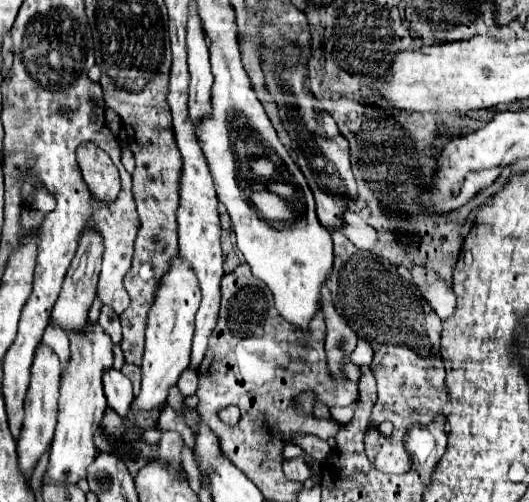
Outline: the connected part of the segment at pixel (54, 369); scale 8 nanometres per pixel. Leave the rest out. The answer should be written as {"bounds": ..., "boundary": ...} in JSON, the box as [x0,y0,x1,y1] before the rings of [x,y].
{"bounds":[18,343,62,475],"boundary":[[[40,343],[40,347],[36,349],[36,355],[34,355],[34,363],[32,363],[32,371],[30,371],[30,387],[28,387],[28,395],[24,401],[24,411],[26,411],[24,429],[18,439],[18,457],[20,457],[20,469],[24,475],[30,475],[34,471],[40,455],[46,449],[50,449],[54,427],[56,427],[60,373],[62,373],[62,369],[60,369],[58,355],[48,345]]]}

